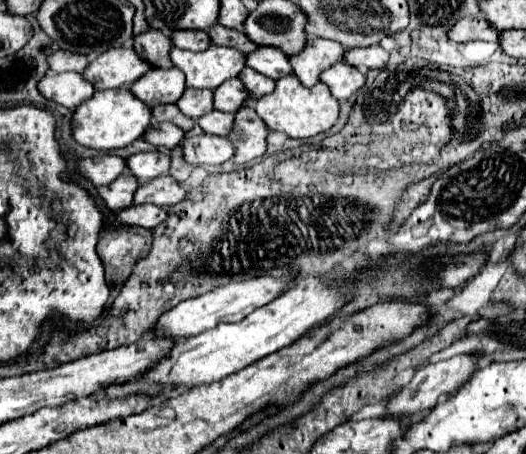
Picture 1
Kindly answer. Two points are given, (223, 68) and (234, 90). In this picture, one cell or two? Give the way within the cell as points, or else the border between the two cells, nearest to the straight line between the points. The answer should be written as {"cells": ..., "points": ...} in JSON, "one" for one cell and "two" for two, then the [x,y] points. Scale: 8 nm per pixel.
{"cells":"two","points":[[214,90],[217,89],[217,87],[220,87],[221,83],[228,82],[229,79],[234,79],[239,76]]}

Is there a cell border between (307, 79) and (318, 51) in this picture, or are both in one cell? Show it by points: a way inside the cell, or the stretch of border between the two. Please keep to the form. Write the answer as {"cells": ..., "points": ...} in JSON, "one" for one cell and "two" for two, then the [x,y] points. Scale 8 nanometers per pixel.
{"cells":"one","points":[[305,74]]}

